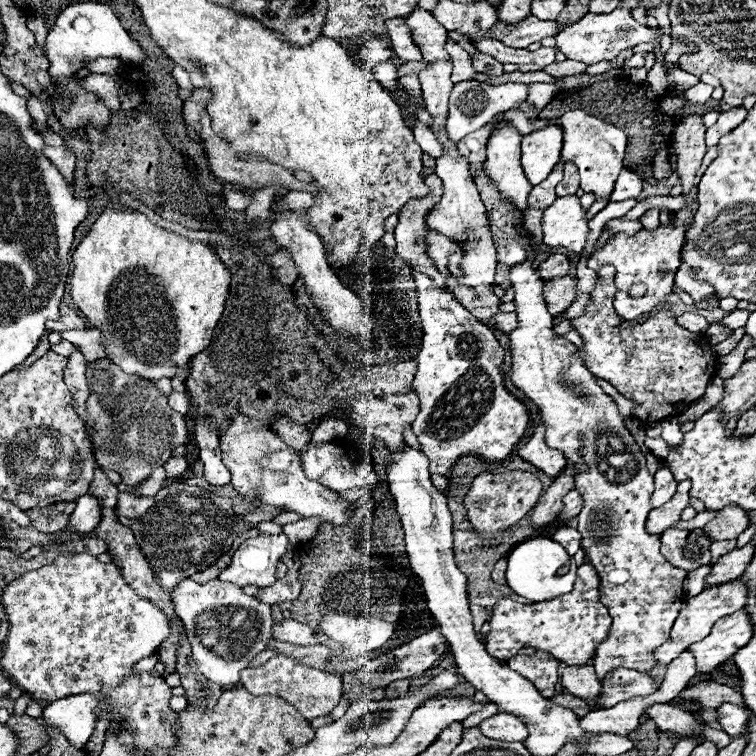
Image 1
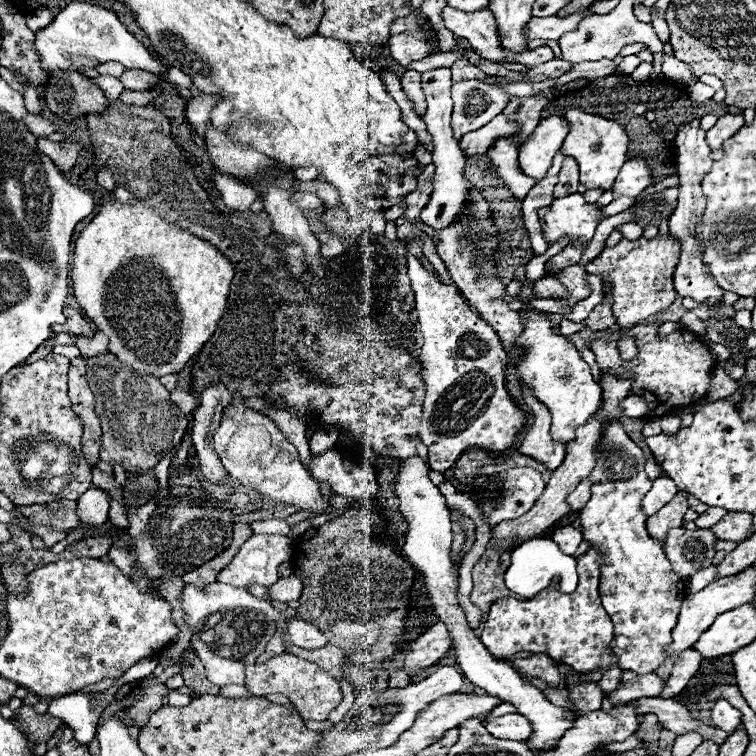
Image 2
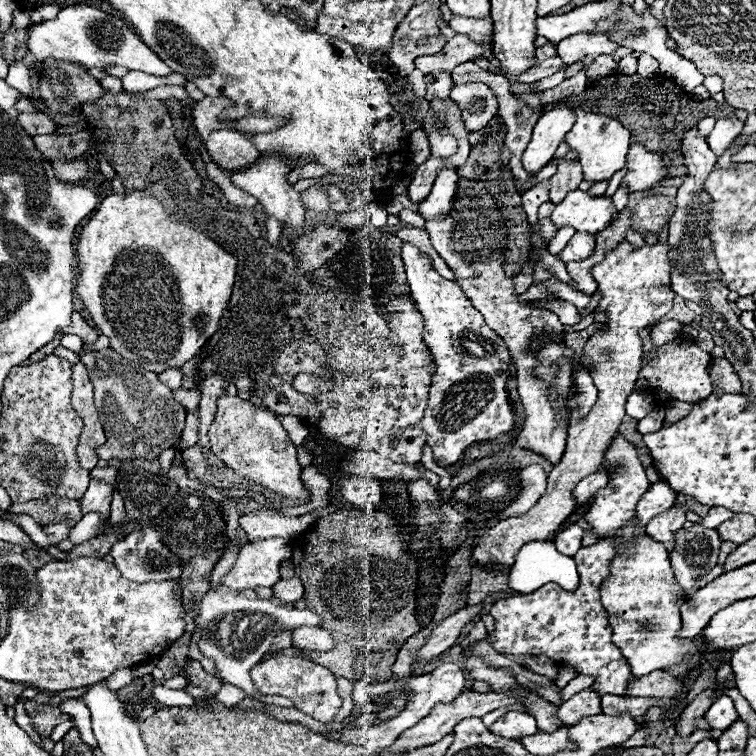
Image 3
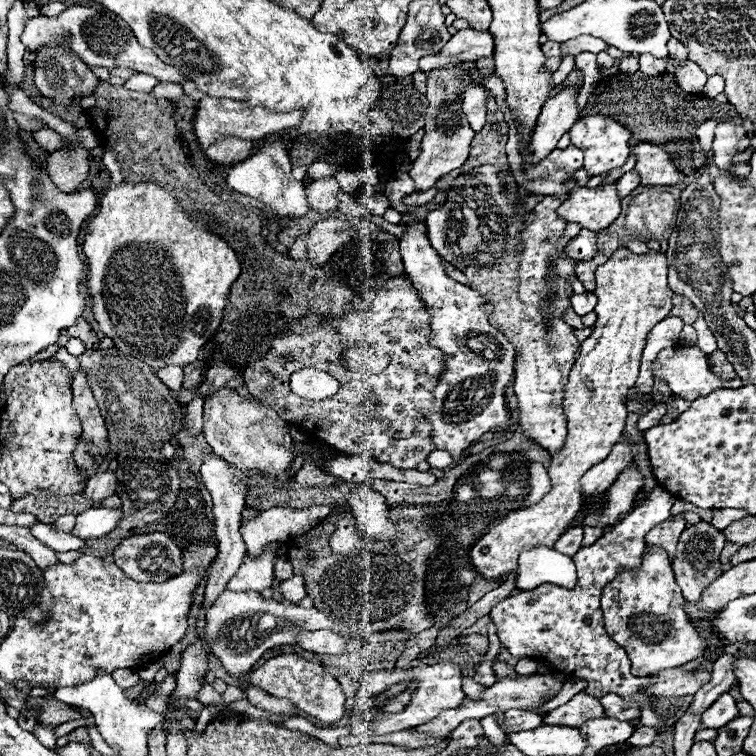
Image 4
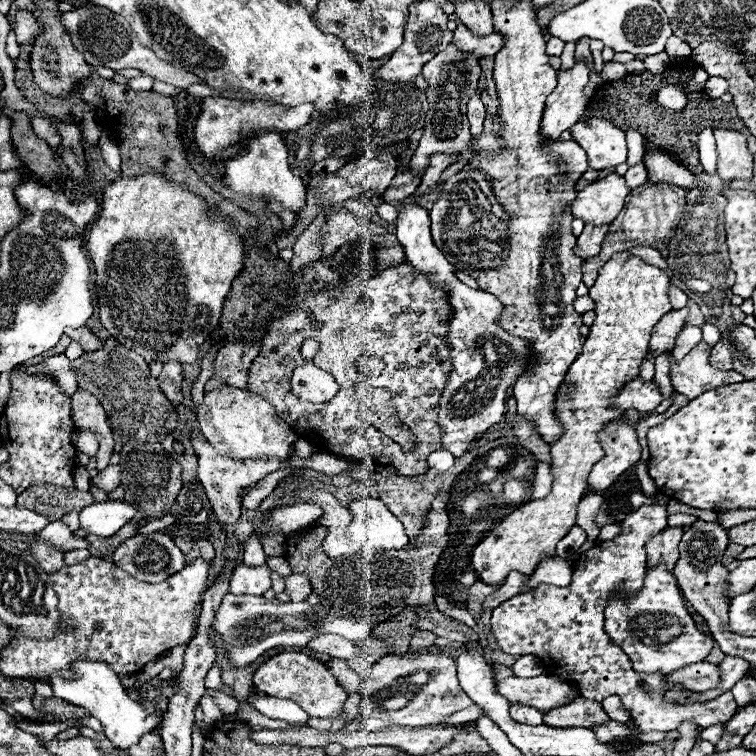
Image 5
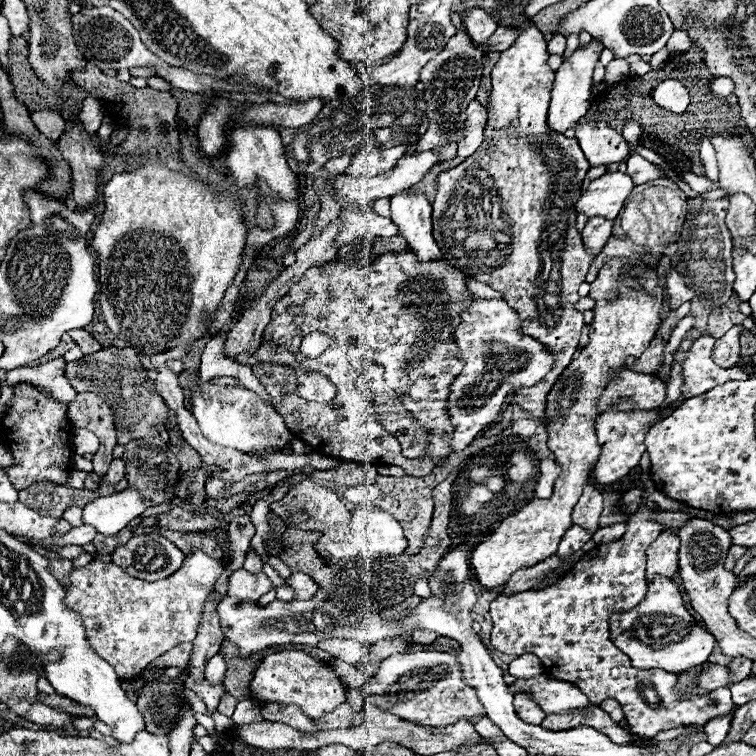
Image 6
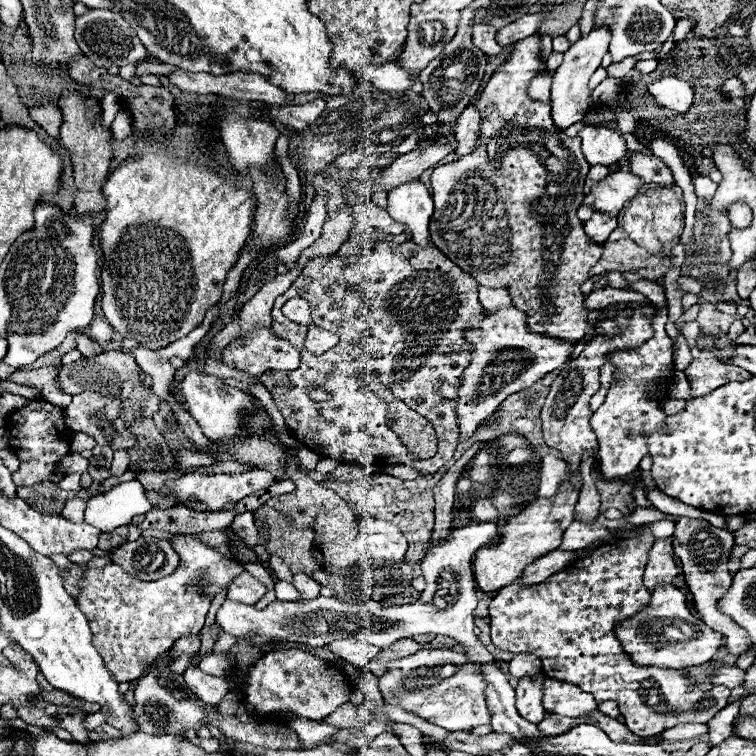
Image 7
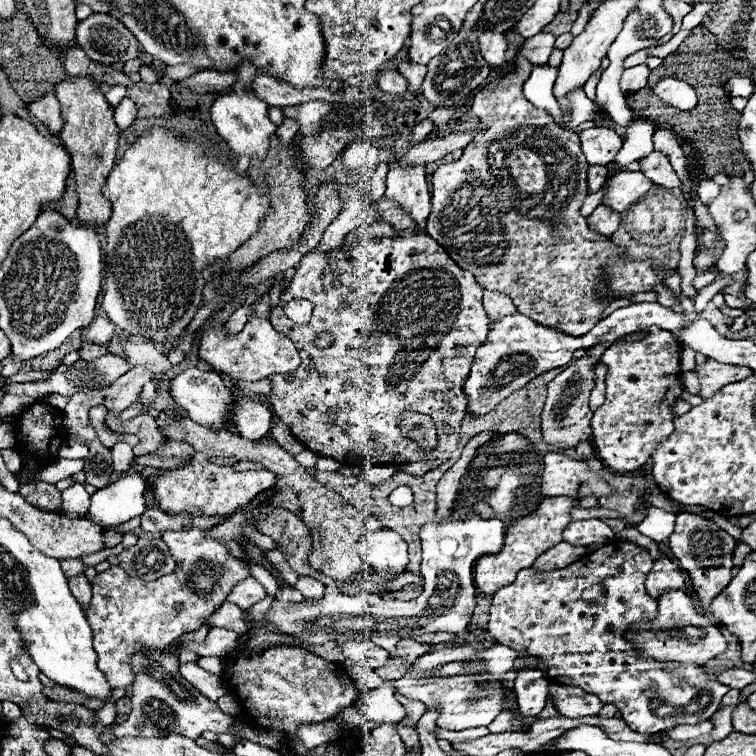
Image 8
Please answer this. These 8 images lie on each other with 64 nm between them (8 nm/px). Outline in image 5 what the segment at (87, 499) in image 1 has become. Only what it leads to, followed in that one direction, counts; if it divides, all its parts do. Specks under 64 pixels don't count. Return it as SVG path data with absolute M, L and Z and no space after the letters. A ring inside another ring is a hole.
M108 466L98 476L92 478L92 484L102 490L104 494L110 494L120 486L120 466Z

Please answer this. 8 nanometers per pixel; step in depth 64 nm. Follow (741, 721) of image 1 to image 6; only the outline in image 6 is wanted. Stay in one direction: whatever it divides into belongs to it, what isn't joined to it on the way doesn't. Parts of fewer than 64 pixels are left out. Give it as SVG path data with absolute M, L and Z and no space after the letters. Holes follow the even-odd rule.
M642 506L636 514L630 514L620 540L586 552L558 584L514 596L498 596L490 604L492 646L498 652L514 656L536 654L554 678L576 684L592 704L616 698L626 714L630 732L646 738L678 726L706 726L710 720L726 716L736 708L726 686L706 696L688 698L678 694L674 690L678 674L636 670L630 658L610 640L610 614L636 606L648 590L644 552L664 530L660 522L652 520L654 512L658 510Z

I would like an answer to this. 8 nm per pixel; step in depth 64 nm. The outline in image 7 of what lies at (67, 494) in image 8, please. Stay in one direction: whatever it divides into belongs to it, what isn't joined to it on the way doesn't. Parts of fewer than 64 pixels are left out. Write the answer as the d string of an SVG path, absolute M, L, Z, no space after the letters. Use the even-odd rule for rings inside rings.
M68 500L62 510L62 516L72 522L82 522L84 520L84 506L86 506L84 500Z

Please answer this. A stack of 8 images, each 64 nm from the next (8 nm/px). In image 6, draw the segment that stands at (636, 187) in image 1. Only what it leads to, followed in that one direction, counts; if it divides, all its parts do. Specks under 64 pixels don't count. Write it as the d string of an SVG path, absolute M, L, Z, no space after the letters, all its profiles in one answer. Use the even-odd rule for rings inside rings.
M682 172L682 182L686 182L696 194L704 194L712 190L712 182L706 176L698 176L692 172Z

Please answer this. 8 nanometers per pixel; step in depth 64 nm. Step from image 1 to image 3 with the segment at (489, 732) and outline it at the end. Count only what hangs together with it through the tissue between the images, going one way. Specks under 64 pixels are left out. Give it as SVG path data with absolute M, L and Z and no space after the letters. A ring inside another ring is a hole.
M508 712L490 726L490 732L502 738L520 740L528 734L536 734L536 720L526 712Z

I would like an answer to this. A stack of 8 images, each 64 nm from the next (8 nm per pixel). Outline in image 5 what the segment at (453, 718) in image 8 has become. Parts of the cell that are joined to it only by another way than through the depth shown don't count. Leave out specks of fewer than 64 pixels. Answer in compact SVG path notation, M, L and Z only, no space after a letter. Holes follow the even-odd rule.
M418 654L418 656L384 656L370 672L368 678L362 680L362 688L360 688L360 708L358 708L358 728L360 730L384 730L388 726L436 726L440 722L444 722L444 718L448 718L448 714L454 714L458 710L468 708L470 704L474 704L464 690L458 684L456 678L456 662L452 658L446 656L436 656L436 654ZM402 696L406 702L402 708L398 710L386 710L384 708L384 700Z

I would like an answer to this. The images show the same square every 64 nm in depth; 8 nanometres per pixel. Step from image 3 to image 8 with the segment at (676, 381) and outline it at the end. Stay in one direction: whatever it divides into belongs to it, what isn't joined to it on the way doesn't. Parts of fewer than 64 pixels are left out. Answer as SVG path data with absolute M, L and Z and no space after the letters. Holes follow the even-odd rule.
M706 358L706 362L696 364L694 372L698 374L700 380L700 396L710 398L720 386L726 386L728 382L740 382L740 378L748 378L752 370L742 368L742 366L732 366L732 364L720 364L712 358Z

